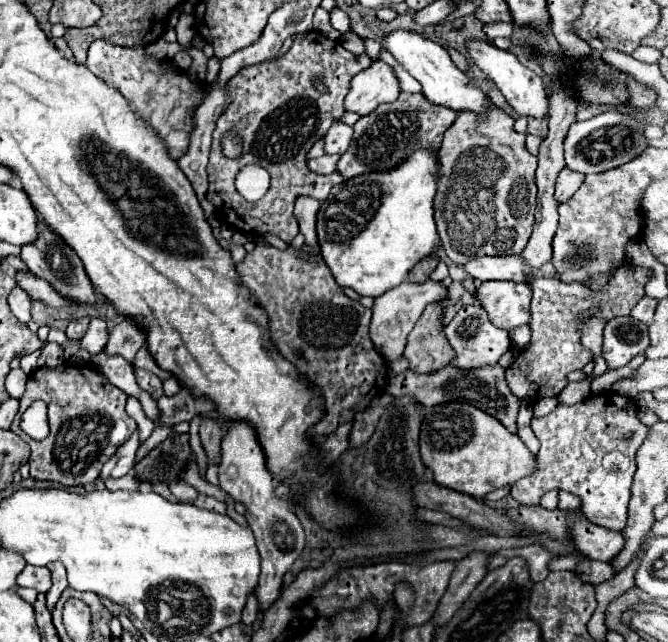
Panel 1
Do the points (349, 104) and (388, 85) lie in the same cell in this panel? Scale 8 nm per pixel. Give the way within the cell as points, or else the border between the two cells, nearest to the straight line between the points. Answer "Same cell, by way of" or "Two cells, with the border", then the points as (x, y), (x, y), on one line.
Same cell, by way of (356, 93)

